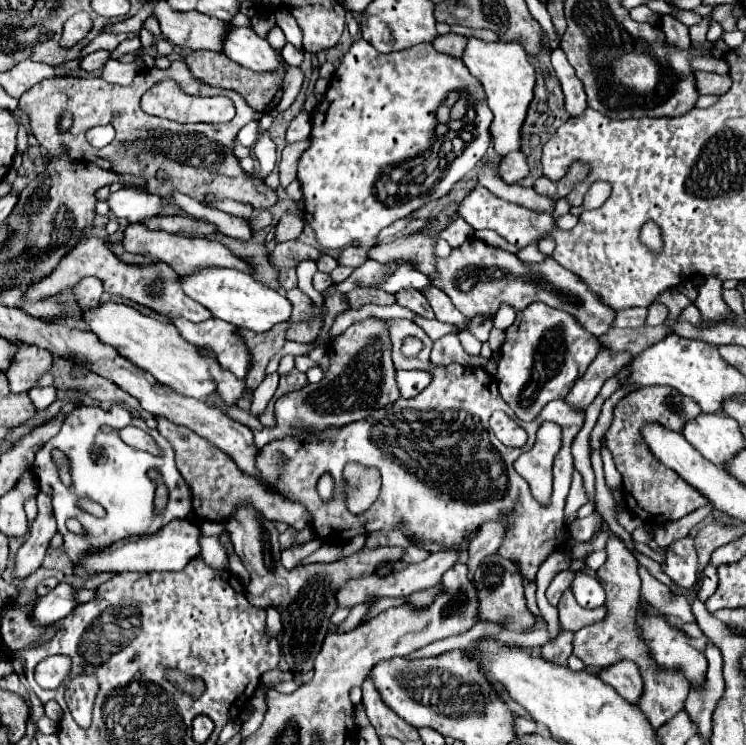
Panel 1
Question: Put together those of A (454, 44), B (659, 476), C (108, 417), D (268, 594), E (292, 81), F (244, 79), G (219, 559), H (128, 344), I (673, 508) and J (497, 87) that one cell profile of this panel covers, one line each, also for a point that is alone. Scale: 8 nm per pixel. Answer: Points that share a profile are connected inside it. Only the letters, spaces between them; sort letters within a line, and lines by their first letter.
A
B I
C
D
E
F
G
H
J

